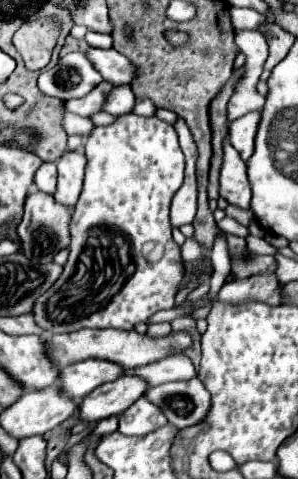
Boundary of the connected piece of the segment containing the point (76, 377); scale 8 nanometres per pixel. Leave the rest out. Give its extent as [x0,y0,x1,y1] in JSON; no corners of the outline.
[61,360,125,400]

